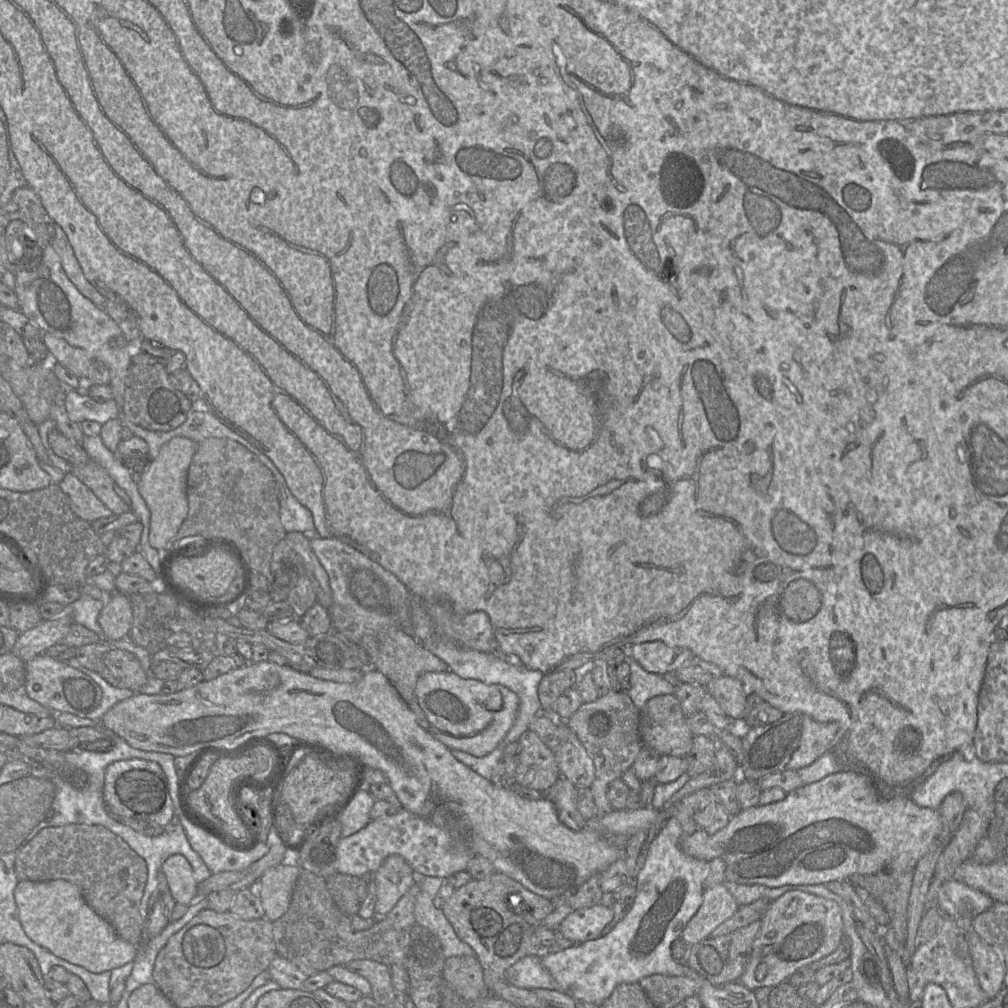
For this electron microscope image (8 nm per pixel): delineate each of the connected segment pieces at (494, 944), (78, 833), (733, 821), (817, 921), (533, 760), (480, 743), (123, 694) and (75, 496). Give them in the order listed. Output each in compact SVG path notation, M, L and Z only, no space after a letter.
M494 872L485 879L472 879L455 889L442 911L457 936L474 950L483 968L485 984L491 991L495 984L506 981L506 971L518 960L526 956L539 956L535 929L522 913L530 911L532 917L542 924L552 912L552 903L508 875Z
M68 824L42 829L18 853L15 871L19 881L67 880L77 885L86 903L106 920L123 940L142 947L143 917L139 906L147 881L147 865L118 835L102 825Z
M841 770L817 782L803 784L788 792L781 801L740 810L731 816L724 828L713 835L709 835L704 829L697 830L685 836L680 841L680 847L686 855L696 859L723 859L726 863L727 881L768 887L813 885L848 880L854 874L914 870L941 829L939 810L920 807L905 796L884 798L868 776Z
M788 891L774 900L761 921L751 958L739 979L752 991L788 981L799 968L835 951L844 936L841 907L831 899L803 891Z
M529 729L518 743L521 754L514 782L541 793L548 792L561 777L554 751Z
M451 671L422 674L415 699L409 704L418 723L450 750L461 750L475 757L491 753L513 726L520 701L509 688L464 679Z
M76 657L67 661L63 661L69 666L78 669L84 674L88 675L102 690L102 699L99 706L88 713L85 717L94 721L101 721L102 717L110 710L115 704L125 699L132 697L135 692L130 689L120 689L108 683L99 673L87 669L77 660Z
M72 473L65 474L59 486L69 497L71 509L79 518L90 523L114 514Z

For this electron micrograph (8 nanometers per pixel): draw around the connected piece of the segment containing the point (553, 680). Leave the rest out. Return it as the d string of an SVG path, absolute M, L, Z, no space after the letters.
M562 670L560 672L544 675L539 687L538 696L541 710L553 713L554 702L568 689L575 687L578 681L578 671Z

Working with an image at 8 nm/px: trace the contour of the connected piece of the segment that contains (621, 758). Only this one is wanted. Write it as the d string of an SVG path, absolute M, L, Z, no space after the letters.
M610 691L593 702L582 706L567 721L567 726L577 735L594 761L595 779L590 786L596 805L596 816L603 817L613 811L607 798L610 783L622 775L638 757L643 748L639 723L641 711L633 703L626 691Z

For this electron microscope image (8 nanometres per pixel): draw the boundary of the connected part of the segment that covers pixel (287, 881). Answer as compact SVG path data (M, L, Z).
M279 864L267 870L256 884L256 893L261 899L265 910L265 918L274 922L281 918L289 909L296 881L301 873L299 866Z

